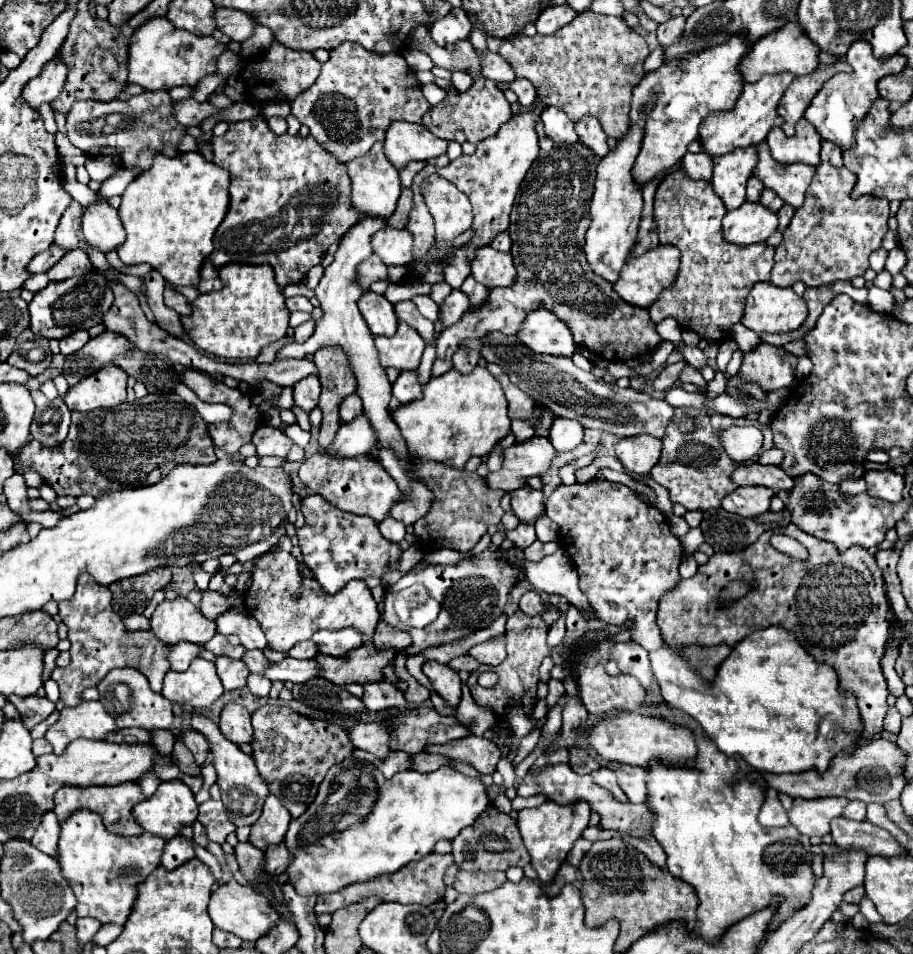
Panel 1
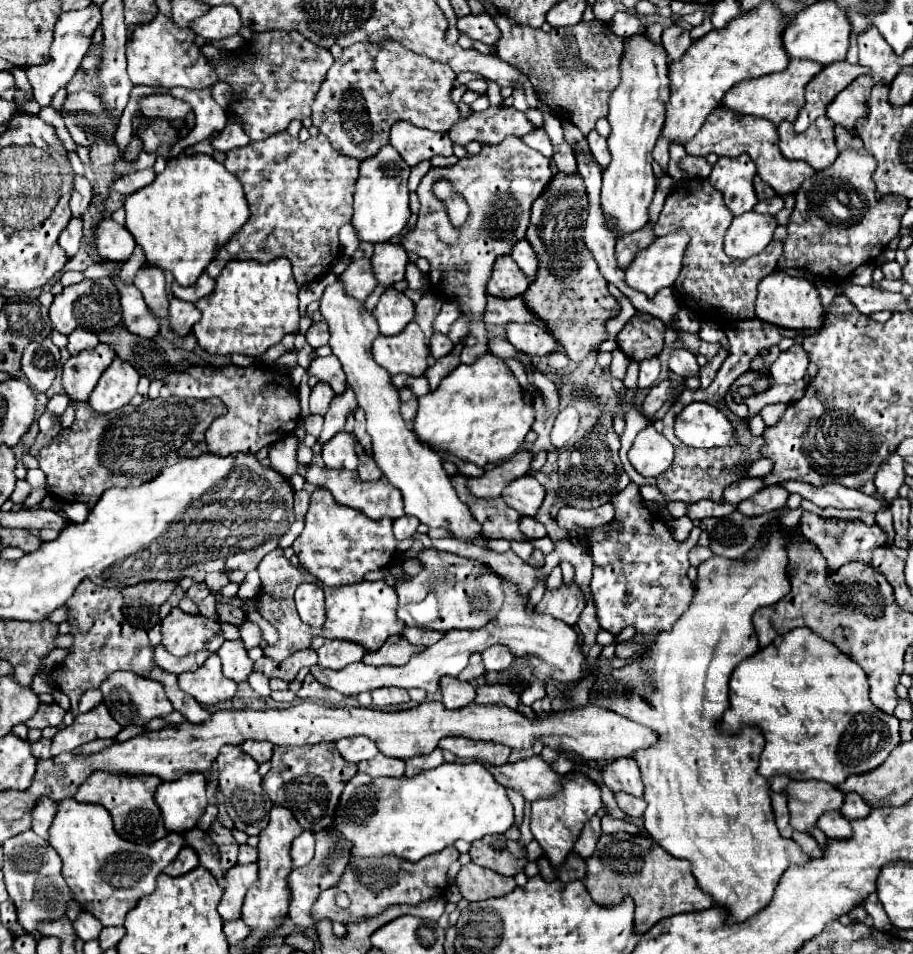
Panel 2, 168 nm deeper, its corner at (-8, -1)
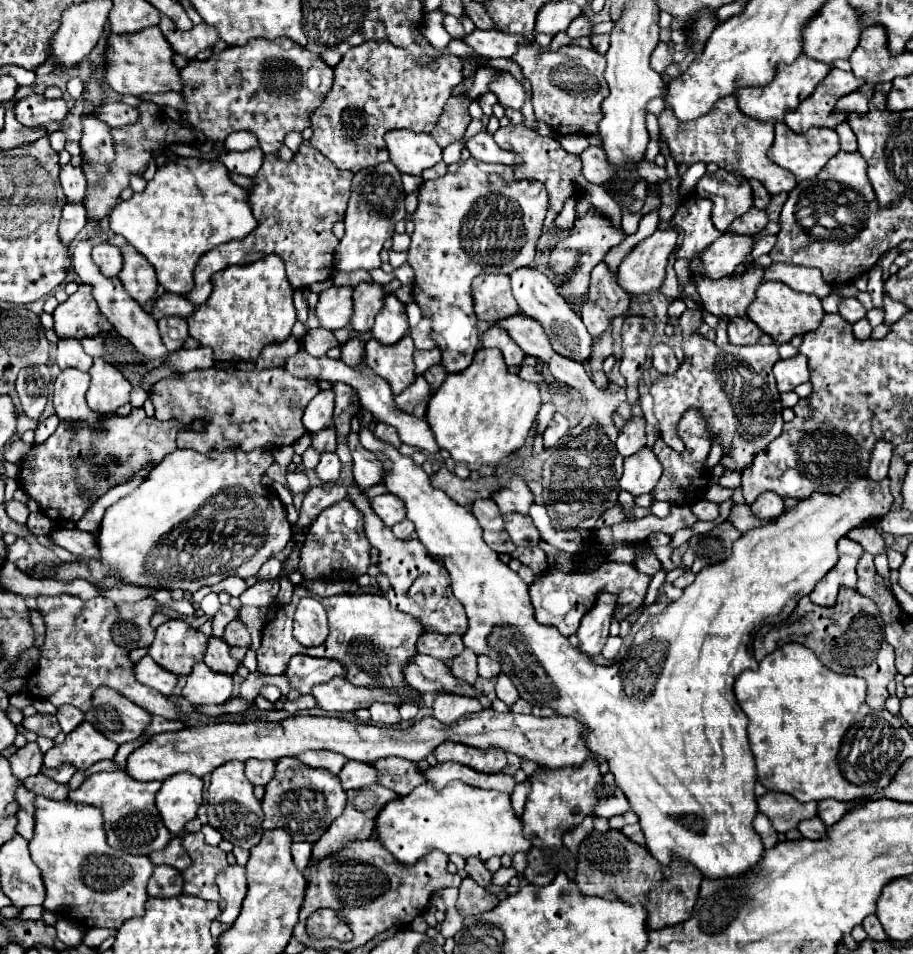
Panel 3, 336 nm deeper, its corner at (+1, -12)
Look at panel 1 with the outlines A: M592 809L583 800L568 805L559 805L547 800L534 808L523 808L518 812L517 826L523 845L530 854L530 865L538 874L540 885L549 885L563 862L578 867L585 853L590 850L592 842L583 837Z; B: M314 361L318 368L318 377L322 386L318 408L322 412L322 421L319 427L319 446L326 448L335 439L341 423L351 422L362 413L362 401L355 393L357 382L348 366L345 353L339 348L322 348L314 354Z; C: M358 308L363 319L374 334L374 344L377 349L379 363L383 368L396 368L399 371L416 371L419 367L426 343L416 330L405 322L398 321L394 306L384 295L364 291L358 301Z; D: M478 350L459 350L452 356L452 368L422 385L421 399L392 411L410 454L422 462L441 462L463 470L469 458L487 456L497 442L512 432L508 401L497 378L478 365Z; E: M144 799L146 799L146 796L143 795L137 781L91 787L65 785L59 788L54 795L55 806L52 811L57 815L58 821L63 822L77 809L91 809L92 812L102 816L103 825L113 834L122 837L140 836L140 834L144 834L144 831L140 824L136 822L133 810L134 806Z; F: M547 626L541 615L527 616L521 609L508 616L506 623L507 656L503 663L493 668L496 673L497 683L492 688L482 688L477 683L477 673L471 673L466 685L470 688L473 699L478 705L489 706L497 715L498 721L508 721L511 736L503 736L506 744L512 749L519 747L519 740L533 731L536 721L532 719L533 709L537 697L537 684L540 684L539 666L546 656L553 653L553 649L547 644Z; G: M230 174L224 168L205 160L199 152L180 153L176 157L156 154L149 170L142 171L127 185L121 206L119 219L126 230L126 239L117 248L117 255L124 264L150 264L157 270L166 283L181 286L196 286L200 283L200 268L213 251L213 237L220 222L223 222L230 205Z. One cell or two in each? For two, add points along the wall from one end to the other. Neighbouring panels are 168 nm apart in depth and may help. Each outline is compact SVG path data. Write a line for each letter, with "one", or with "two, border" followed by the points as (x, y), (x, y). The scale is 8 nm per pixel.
A: two, border (582, 835), (570, 848), (565, 858), (566, 861)
B: two, border (354, 393), (351, 393), (339, 406), (339, 417), (342, 422)
C: two, border (398, 321), (392, 335), (376, 335), (374, 337)
D: two, border (478, 365), (475, 365), (467, 373), (452, 367)
E: one
F: one
G: one

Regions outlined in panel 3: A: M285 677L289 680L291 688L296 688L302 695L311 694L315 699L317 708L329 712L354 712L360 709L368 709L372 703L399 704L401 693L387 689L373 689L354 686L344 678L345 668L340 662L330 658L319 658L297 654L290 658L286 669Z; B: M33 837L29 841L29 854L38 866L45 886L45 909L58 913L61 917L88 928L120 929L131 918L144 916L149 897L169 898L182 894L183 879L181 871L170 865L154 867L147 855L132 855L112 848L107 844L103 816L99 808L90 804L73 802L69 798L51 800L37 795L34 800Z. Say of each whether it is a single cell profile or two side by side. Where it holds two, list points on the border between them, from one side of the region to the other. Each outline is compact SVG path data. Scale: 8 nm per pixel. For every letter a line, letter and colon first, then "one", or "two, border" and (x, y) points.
A: two, border (343, 677), (336, 676), (323, 683), (317, 683), (310, 690), (311, 693)
B: two, border (154, 867), (146, 882), (146, 893), (149, 896)

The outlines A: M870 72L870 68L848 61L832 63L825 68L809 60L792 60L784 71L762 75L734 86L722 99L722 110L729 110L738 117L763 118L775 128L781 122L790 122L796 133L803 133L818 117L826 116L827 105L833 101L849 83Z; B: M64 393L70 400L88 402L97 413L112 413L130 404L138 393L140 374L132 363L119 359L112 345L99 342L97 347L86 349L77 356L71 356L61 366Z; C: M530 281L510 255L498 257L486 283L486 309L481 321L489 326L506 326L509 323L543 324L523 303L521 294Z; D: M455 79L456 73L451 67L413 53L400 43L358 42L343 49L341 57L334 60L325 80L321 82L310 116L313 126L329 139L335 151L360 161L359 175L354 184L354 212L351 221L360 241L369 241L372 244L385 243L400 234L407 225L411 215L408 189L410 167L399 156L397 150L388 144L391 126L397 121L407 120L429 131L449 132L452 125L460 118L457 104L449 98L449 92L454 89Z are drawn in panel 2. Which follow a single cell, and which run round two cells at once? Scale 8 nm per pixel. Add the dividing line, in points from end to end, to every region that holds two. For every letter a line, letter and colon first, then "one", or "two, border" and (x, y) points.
A: two, border (822, 68), (804, 86), (803, 103), (798, 109), (793, 123)
B: two, border (116, 356), (101, 373), (88, 396), (88, 401)
C: two, border (488, 294), (502, 297), (520, 296)
D: two, border (387, 144), (373, 156), (364, 158), (360, 162)

